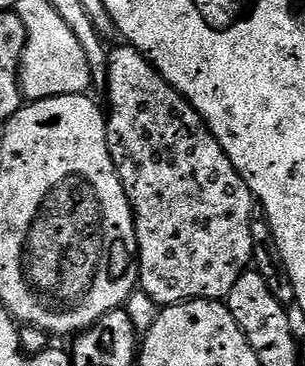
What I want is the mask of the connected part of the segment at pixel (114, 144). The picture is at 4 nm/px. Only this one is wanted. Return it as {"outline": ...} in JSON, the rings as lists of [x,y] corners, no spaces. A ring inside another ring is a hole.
{"outline":[[[119,43],[119,46],[108,52],[108,81],[105,88],[107,105],[105,101],[105,116],[107,118],[107,142],[109,143],[109,155],[115,164],[115,170],[119,176],[119,182],[123,184],[125,195],[131,204],[131,214],[135,216],[135,234],[137,235],[137,247],[139,248],[139,284],[138,288],[149,299],[153,299],[156,305],[166,307],[179,305],[183,301],[223,301],[229,291],[233,291],[233,283],[241,279],[243,273],[248,272],[253,265],[253,231],[251,223],[257,205],[253,200],[249,187],[241,175],[229,163],[221,143],[209,131],[209,127],[201,119],[201,115],[183,98],[167,80],[155,70],[154,64],[148,61],[142,53],[136,51],[133,46]]]}

